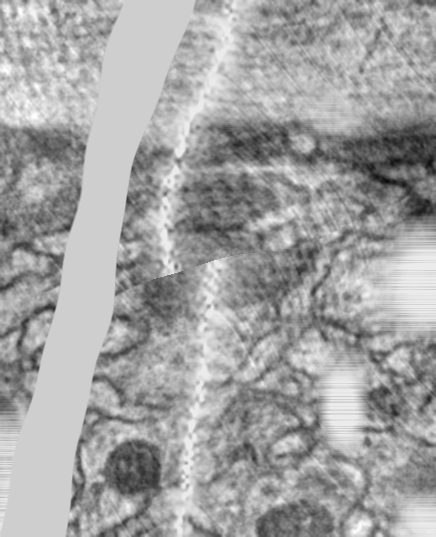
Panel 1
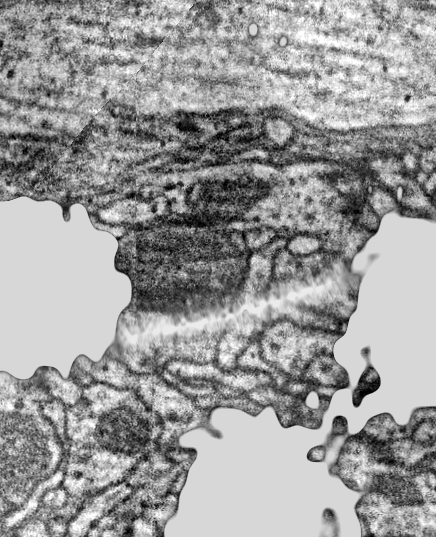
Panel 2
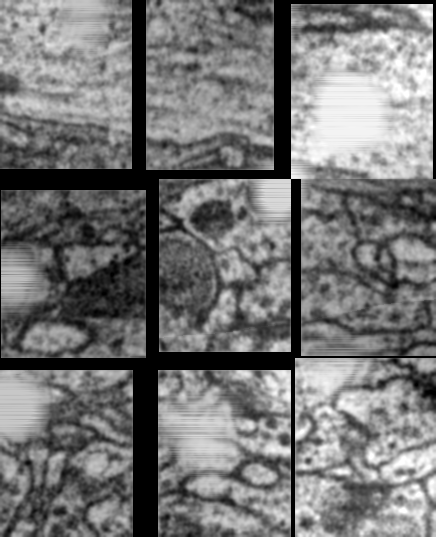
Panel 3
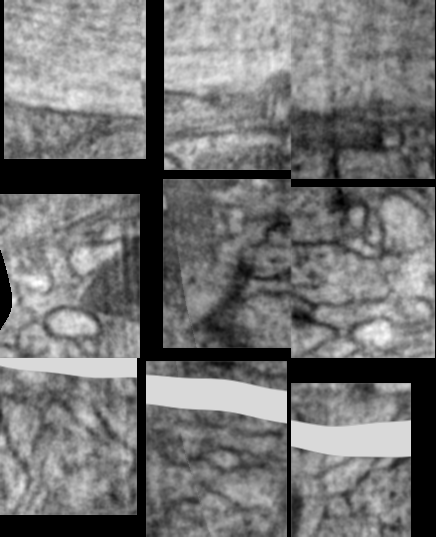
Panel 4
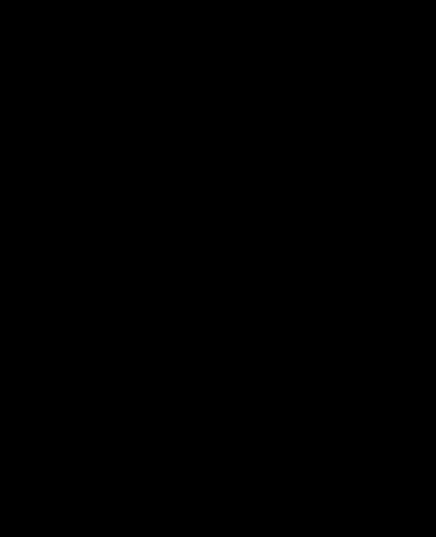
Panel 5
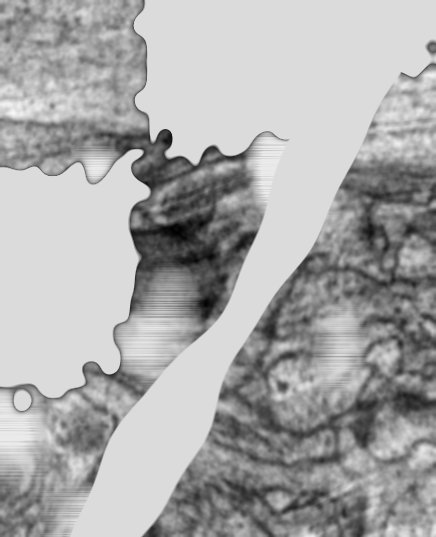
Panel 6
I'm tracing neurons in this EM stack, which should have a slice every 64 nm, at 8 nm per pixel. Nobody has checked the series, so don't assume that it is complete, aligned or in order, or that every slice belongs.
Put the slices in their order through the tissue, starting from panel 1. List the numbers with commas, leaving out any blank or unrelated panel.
1, 2, 6, 4, 3

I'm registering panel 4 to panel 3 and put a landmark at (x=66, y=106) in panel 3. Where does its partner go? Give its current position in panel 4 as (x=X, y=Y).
(x=96, y=95)

